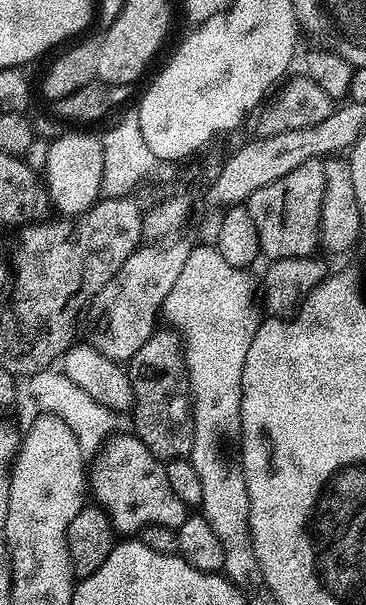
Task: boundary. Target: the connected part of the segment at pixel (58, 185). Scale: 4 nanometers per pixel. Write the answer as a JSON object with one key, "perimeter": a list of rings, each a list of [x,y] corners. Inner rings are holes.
{"perimeter":[[[74,130],[78,132],[66,132],[63,136],[58,136],[53,141],[49,141],[46,150],[46,160],[44,163],[44,185],[50,194],[50,203],[55,209],[58,208],[63,217],[77,218],[82,213],[87,212],[100,198],[102,185],[102,142],[96,135],[93,136],[90,130]]]}

